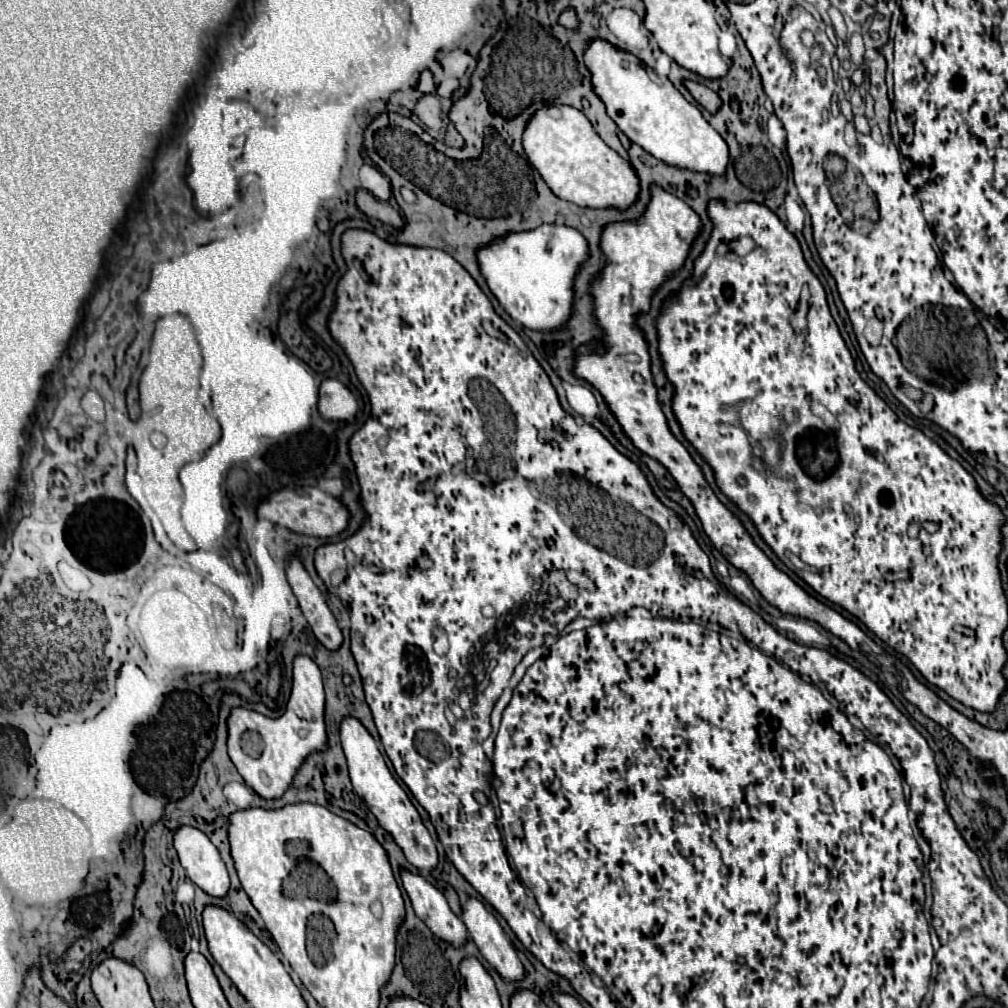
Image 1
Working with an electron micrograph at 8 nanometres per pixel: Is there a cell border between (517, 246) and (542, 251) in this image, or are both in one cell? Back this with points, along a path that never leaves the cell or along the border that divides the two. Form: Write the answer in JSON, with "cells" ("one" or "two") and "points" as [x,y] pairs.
{"cells":"one","points":[[529,247]]}

